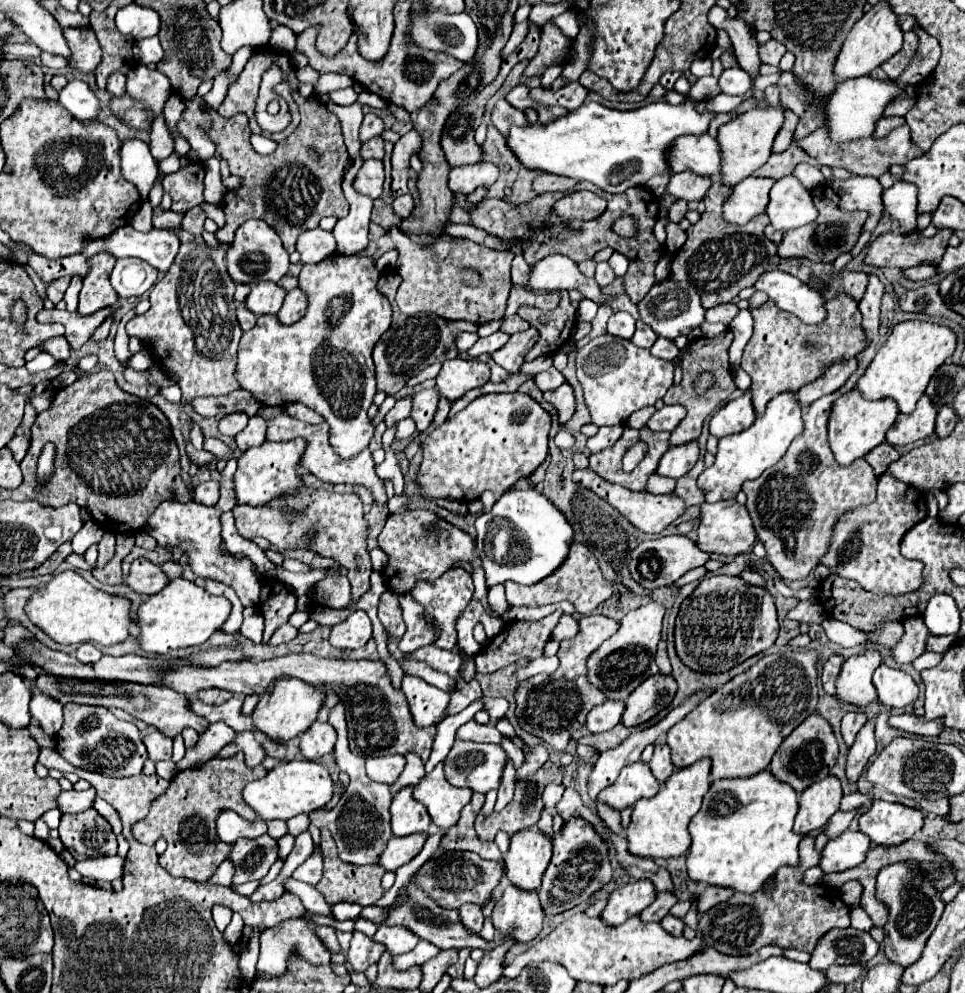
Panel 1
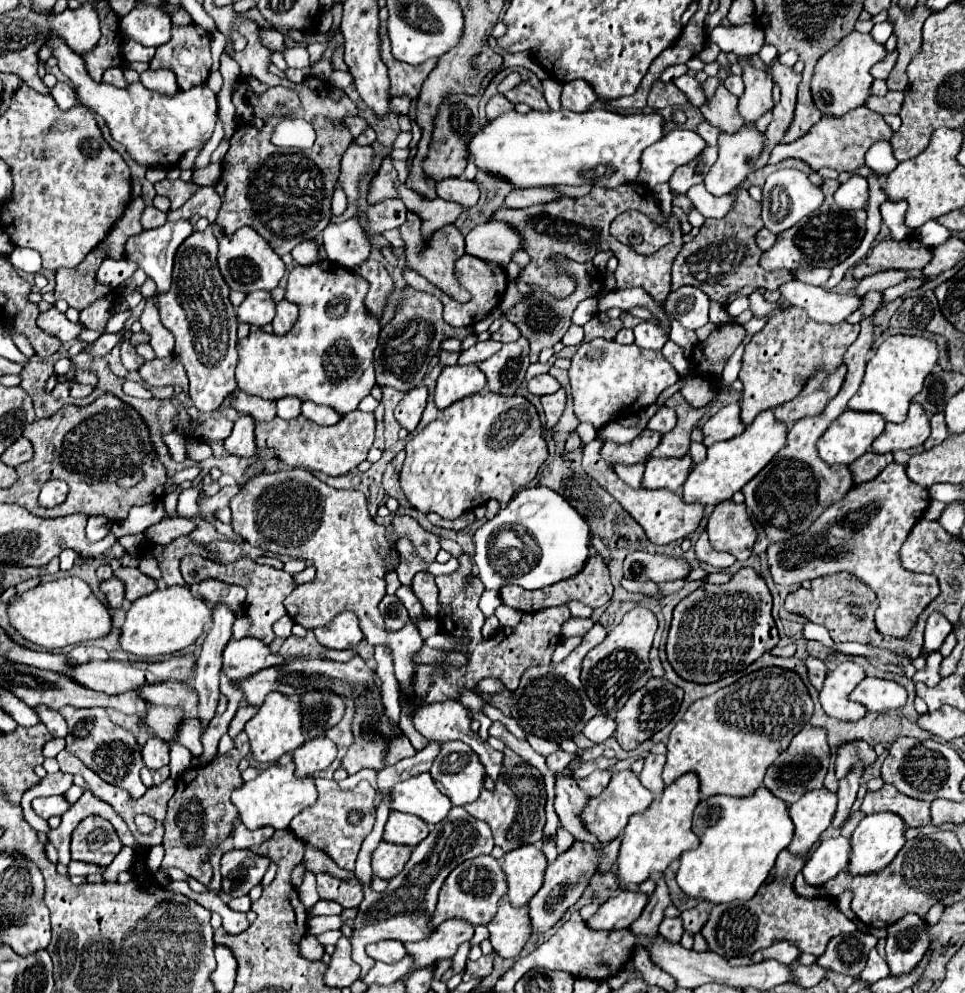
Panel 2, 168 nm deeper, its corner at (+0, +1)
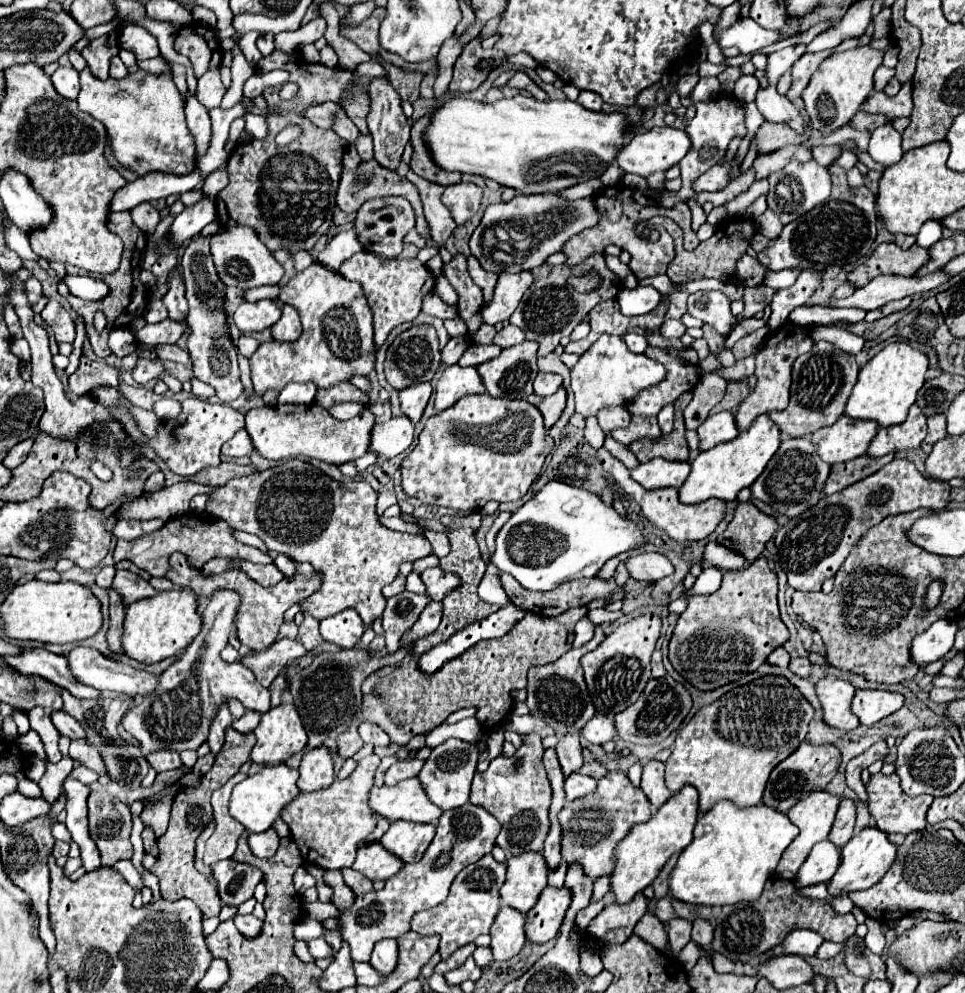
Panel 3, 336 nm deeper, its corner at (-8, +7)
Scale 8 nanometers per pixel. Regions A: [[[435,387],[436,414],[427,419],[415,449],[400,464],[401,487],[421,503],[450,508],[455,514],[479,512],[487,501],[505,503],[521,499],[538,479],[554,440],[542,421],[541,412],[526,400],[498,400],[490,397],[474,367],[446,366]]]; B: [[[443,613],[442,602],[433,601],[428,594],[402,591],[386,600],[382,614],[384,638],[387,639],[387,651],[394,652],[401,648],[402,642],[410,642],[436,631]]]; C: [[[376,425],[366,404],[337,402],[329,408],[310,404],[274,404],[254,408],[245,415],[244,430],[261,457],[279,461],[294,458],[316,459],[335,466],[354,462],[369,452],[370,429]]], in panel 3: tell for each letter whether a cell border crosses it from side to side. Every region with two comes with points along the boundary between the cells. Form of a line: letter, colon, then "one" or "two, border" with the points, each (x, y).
A: two, border (485, 393), (463, 396), (455, 404), (436, 412)
B: two, border (431, 599), (420, 612), (417, 620), (401, 636), (402, 641)
C: two, border (326, 408), (325, 410), (331, 416), (339, 420), (350, 418), (363, 407), (365, 408)

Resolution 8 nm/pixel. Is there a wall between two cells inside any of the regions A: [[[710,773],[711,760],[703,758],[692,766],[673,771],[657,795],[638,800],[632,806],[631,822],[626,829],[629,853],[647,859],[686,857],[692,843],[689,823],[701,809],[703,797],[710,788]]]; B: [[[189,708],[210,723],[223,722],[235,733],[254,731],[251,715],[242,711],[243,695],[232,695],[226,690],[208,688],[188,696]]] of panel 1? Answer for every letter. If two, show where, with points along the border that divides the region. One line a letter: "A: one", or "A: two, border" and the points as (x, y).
A: one
B: two, border (232, 695), (226, 701), (219, 704), (203, 702), (196, 697)

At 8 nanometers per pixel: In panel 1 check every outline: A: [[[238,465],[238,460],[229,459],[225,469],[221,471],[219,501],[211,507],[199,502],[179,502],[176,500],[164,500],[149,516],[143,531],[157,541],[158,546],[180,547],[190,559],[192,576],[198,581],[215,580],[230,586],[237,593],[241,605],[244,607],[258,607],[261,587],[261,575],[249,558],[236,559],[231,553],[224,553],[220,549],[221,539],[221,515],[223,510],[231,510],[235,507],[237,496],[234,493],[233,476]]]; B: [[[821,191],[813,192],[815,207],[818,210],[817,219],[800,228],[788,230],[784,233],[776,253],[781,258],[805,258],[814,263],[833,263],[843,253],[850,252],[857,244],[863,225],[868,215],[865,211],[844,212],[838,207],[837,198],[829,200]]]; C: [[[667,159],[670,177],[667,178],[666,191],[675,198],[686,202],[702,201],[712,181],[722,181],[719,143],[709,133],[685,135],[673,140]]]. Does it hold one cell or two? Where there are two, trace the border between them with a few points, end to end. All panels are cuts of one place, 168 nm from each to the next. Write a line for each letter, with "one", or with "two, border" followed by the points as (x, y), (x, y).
A: one
B: one
C: two, border (670, 175), (683, 170), (689, 170), (694, 171), (698, 175), (709, 176), (712, 180)

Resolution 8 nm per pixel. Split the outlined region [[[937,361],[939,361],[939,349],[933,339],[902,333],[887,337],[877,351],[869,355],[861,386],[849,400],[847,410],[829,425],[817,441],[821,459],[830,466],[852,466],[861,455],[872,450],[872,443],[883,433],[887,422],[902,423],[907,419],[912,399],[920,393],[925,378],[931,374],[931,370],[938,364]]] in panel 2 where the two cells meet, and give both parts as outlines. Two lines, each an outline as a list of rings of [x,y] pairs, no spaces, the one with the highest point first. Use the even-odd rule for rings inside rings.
[[[902,333],[887,337],[877,351],[869,355],[861,386],[849,400],[848,409],[878,413],[883,415],[887,422],[902,423],[907,419],[912,399],[920,393],[925,378],[931,374],[931,370],[938,364],[937,361],[939,361],[939,349],[933,339]]]
[[[848,409],[837,417],[825,433],[817,441],[817,449],[821,459],[830,466],[852,466],[861,455],[872,450],[872,443],[885,430],[887,421],[883,415]]]

